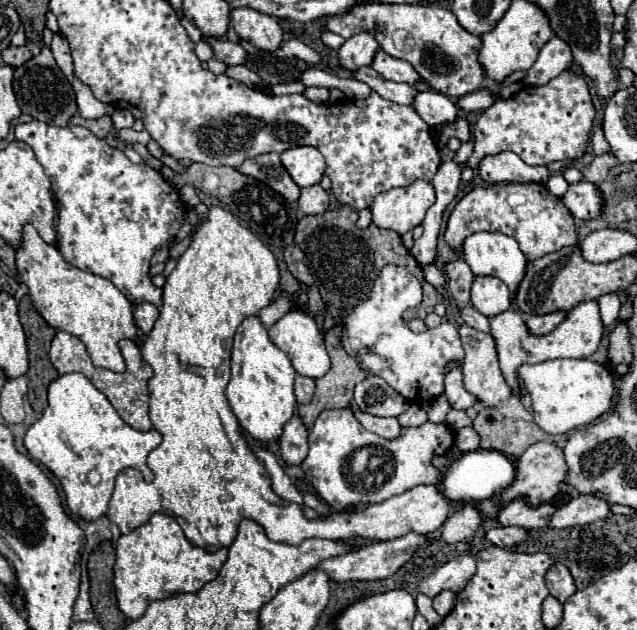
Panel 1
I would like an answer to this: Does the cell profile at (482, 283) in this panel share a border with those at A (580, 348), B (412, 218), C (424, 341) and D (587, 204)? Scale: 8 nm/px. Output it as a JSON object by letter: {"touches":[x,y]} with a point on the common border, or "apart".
{"A":{"touches":[501,312]},"B":"apart","C":"apart","D":"apart"}

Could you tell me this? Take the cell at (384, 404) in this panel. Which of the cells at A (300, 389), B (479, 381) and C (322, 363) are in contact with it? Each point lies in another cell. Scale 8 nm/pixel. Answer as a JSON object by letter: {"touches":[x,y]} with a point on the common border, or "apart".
{"A":"apart","B":"apart","C":"apart"}

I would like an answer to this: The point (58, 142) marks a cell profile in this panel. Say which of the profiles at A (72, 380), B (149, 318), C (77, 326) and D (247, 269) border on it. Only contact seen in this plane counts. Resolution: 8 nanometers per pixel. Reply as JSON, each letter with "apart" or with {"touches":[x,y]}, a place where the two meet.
{"A":"apart","B":{"touches":[147,302]},"C":{"touches":[95,274]},"D":{"touches":[161,298]}}

